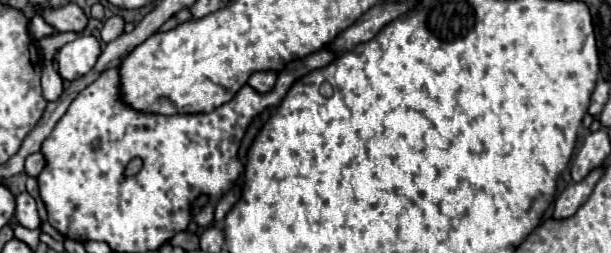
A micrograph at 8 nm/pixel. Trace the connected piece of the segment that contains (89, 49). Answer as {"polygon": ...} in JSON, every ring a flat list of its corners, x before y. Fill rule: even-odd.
{"polygon":[[89,34,79,36,77,40,65,44,59,50,59,54,57,54,59,76,69,82,85,76,95,66,99,54,101,54,99,42,93,36,89,36]]}

